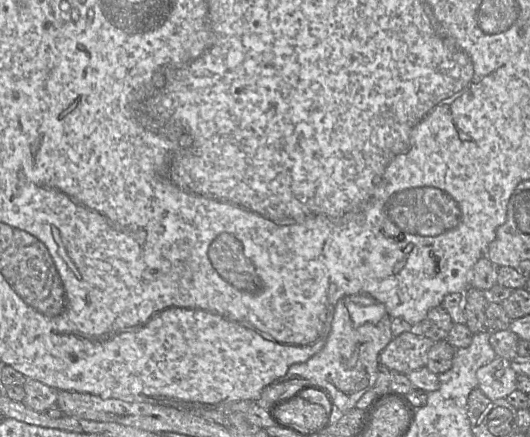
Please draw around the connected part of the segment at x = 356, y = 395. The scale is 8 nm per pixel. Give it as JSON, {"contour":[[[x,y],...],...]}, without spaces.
{"contour":[[[353,294],[341,298],[335,306],[324,346],[307,361],[291,365],[283,377],[263,389],[256,402],[267,412],[272,412],[306,384],[316,384],[324,387],[332,396],[333,403],[346,413],[374,386],[379,354],[393,338],[390,325],[391,317],[385,306],[373,297]]]}

